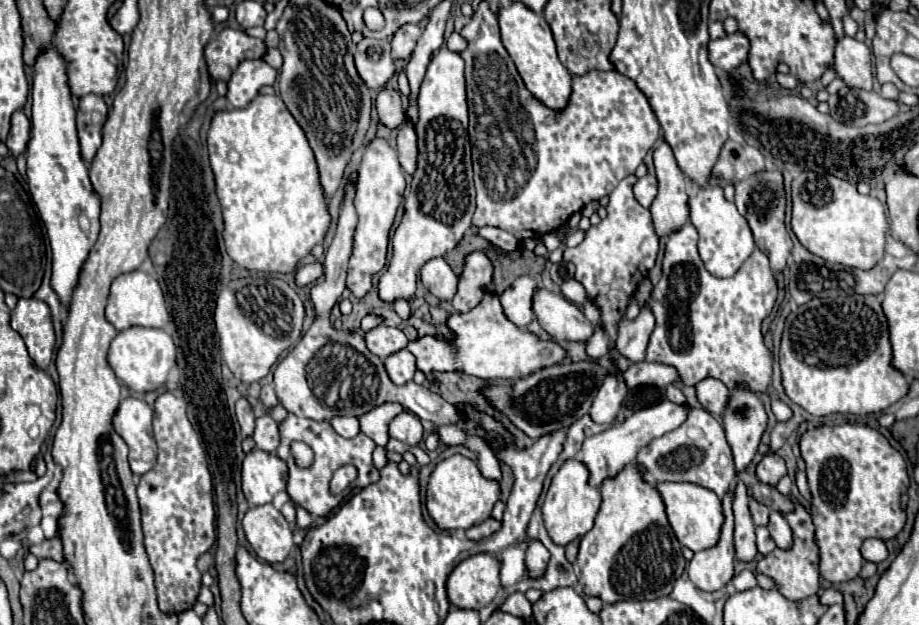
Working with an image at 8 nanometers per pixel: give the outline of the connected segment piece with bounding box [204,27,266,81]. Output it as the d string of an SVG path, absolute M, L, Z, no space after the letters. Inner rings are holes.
M222 29L204 49L208 71L216 81L228 81L240 59L260 59L266 53L262 39L250 37L240 29Z

